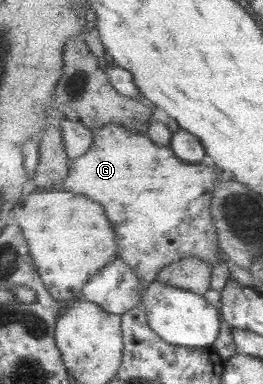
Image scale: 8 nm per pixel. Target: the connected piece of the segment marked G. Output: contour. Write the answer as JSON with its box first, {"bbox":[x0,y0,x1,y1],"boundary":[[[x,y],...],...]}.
{"bbox":[60,123,227,292],"boundary":[[[112,123],[95,132],[95,142],[88,155],[76,161],[71,160],[70,175],[60,187],[78,195],[86,195],[106,207],[108,219],[112,219],[112,227],[116,227],[116,233],[120,235],[119,257],[136,270],[142,292],[152,285],[164,268],[184,258],[198,256],[211,265],[218,259],[227,259],[221,251],[218,228],[210,211],[215,185],[217,181],[223,181],[226,175],[218,165],[188,163],[180,159],[171,146],[160,147],[148,135]]]}

